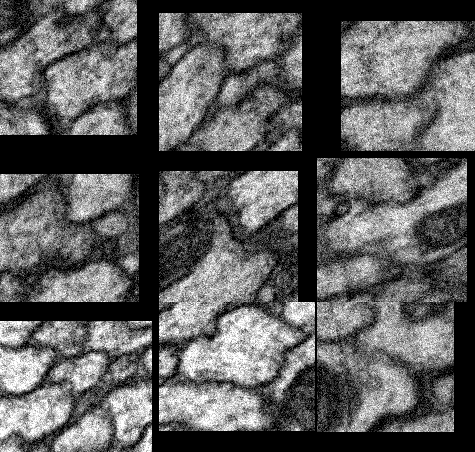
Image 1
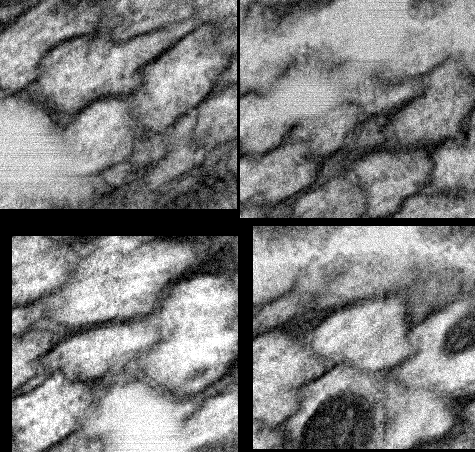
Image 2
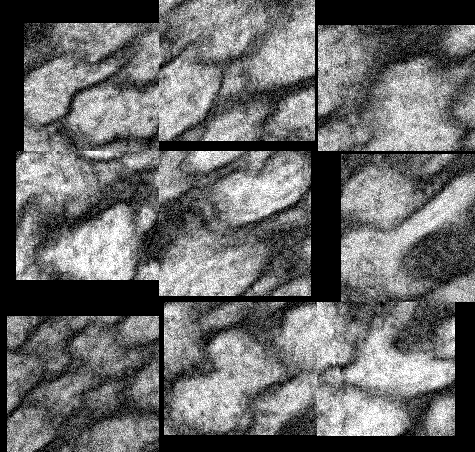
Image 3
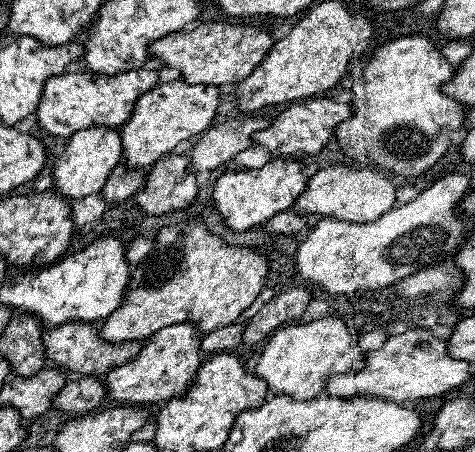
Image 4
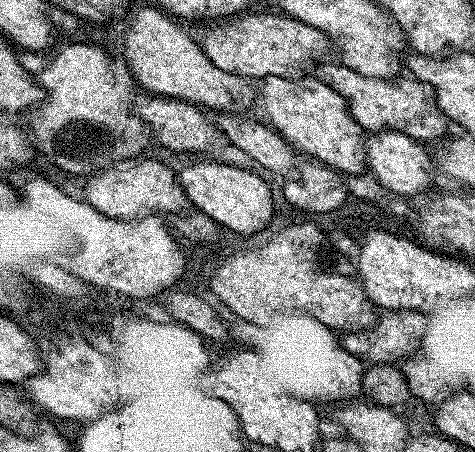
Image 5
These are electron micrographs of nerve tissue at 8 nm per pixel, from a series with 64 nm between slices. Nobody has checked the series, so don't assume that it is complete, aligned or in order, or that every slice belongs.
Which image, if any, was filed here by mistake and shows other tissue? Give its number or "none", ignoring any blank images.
none

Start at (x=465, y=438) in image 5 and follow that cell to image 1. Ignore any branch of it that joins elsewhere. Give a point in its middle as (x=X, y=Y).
(x=33, y=415)

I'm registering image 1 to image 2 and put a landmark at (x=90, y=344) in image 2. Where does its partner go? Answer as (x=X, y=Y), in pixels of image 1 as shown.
(x=354, y=121)

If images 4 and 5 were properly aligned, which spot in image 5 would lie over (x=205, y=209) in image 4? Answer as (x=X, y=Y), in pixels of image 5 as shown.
(x=273, y=207)

